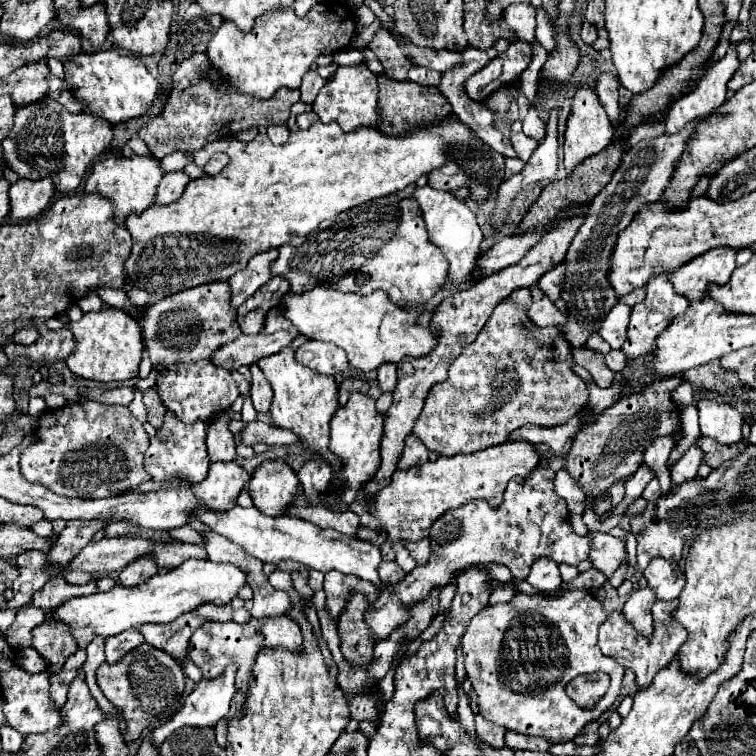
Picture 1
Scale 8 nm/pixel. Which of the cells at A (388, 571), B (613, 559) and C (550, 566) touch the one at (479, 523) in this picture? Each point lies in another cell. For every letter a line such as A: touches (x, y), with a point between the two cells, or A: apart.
A: touches (397, 582)
B: touches (589, 549)
C: touches (539, 558)

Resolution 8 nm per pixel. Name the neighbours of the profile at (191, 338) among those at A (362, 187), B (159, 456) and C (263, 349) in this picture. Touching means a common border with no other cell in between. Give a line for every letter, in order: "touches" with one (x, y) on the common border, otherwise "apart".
A: touches (195, 286)
B: touches (185, 422)
C: touches (219, 349)

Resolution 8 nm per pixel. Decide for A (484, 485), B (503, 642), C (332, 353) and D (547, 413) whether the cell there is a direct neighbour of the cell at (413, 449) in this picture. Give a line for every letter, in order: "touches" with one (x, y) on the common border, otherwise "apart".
A: touches (412, 467)
B: apart
C: apart
D: touches (421, 442)

